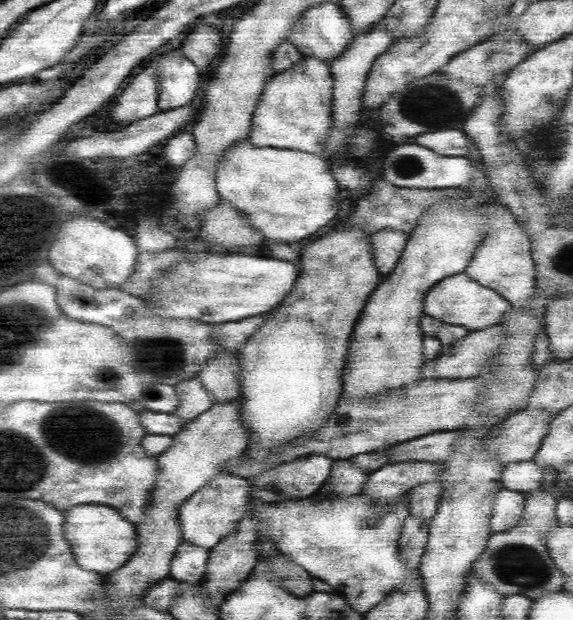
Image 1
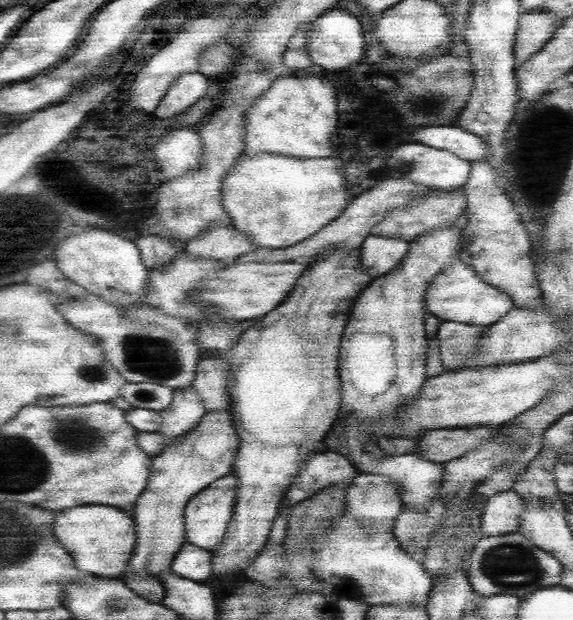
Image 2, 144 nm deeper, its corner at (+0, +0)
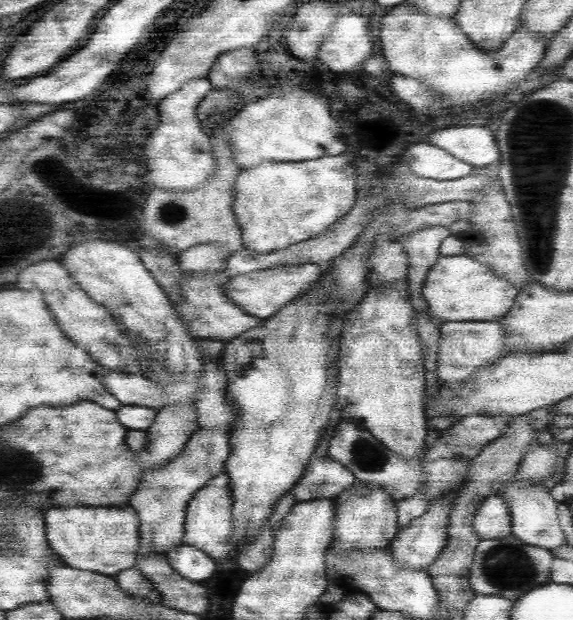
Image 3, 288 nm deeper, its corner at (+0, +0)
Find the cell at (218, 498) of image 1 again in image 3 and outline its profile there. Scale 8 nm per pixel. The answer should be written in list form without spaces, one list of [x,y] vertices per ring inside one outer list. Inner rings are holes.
[[[218,474],[214,480],[204,484],[194,498],[188,502],[188,514],[184,518],[184,546],[194,546],[202,550],[212,560],[224,560],[234,554],[234,546],[230,544],[234,534],[234,496],[232,496],[232,482],[228,474]]]

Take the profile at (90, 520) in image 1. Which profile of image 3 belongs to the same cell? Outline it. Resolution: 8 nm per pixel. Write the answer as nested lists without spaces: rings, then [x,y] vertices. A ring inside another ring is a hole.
[[[74,506],[46,510],[46,538],[48,544],[62,556],[66,566],[84,572],[98,572],[104,576],[116,576],[134,568],[140,544],[140,528],[136,510],[130,508],[104,508],[104,506]]]

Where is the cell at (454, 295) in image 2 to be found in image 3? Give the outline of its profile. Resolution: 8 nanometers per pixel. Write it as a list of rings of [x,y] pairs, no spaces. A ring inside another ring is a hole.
[[[468,254],[444,256],[432,266],[422,290],[428,310],[426,312],[416,310],[420,342],[434,348],[436,338],[442,334],[442,326],[446,322],[488,322],[504,318],[512,310],[520,290],[510,280],[494,276],[490,268],[492,268],[490,264],[484,264]]]

